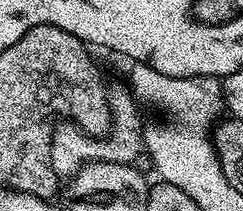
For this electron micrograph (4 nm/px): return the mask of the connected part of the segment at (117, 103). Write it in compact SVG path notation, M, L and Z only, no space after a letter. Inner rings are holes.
M124 86L124 88L114 88L112 87L109 92L109 99L111 101L111 131L106 138L100 138L98 136L91 136L87 132L82 132L75 124L70 122L59 122L55 125L55 133L53 134L53 138L51 139L51 161L53 162L53 170L56 174L61 178L70 178L75 175L76 172L79 171L80 168L83 167L84 164L93 161L93 160L104 160L105 162L115 162L117 164L131 164L135 162L135 159L138 158L139 152L141 156L141 149L145 144L145 123L143 124L143 120L139 117L139 108L140 105L137 103L136 97L133 95L132 89L130 87Z

